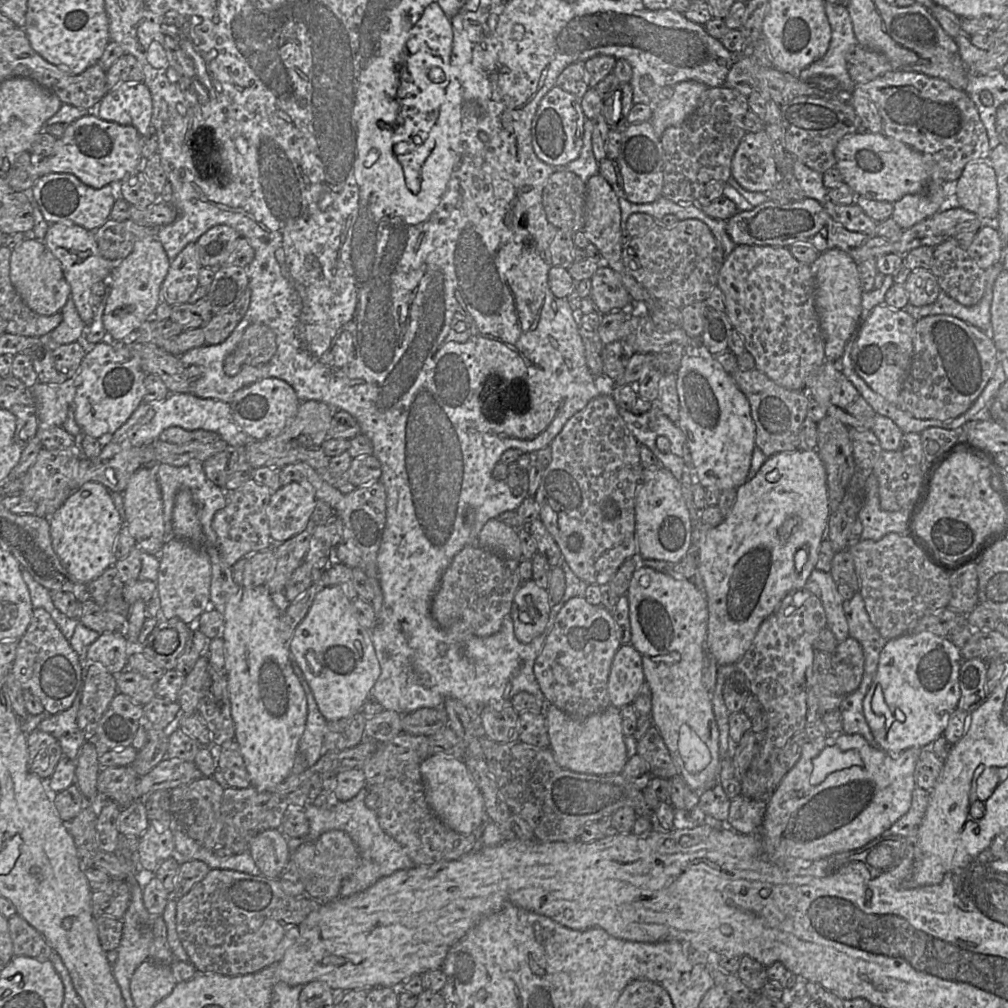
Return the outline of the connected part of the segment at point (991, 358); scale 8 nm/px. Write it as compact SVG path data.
M947 314L916 320L913 345L910 369L900 392L898 406L917 419L945 421L965 413L980 396L999 362L999 353L991 334Z

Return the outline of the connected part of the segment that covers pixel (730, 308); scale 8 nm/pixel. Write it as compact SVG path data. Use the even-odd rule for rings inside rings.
M737 245L720 269L717 286L725 297L725 312L744 338L745 350L753 356L755 368L784 388L804 390L806 378L826 360L810 266L796 260L786 247Z

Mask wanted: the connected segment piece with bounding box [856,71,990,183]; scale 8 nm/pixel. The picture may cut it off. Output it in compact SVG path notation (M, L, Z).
M891 71L868 83L857 84L876 105L883 120L883 133L912 149L930 154L934 160L931 181L956 183L965 166L975 160L986 160L990 156L989 138L978 109L966 91L953 88L947 81L917 72Z

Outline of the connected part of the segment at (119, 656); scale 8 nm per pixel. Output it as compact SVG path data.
M103 633L89 646L87 660L117 675L127 668L129 654L130 645L121 633Z

